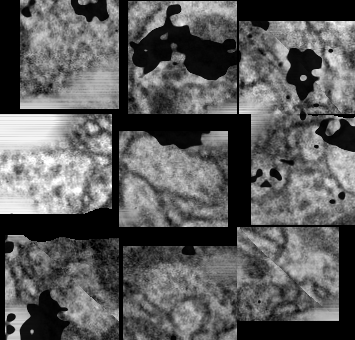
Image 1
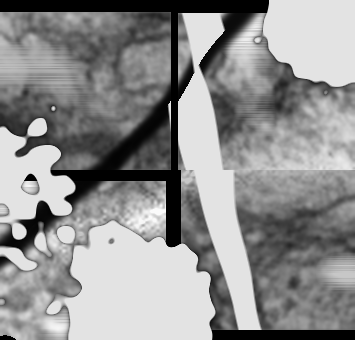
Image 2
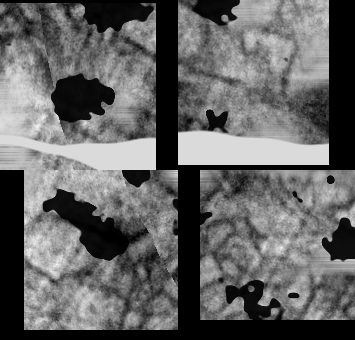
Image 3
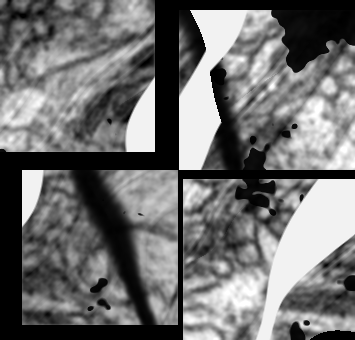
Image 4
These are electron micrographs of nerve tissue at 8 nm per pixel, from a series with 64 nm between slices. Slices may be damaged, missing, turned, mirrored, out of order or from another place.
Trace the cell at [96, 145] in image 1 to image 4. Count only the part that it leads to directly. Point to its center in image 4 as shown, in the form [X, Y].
[96, 268]

